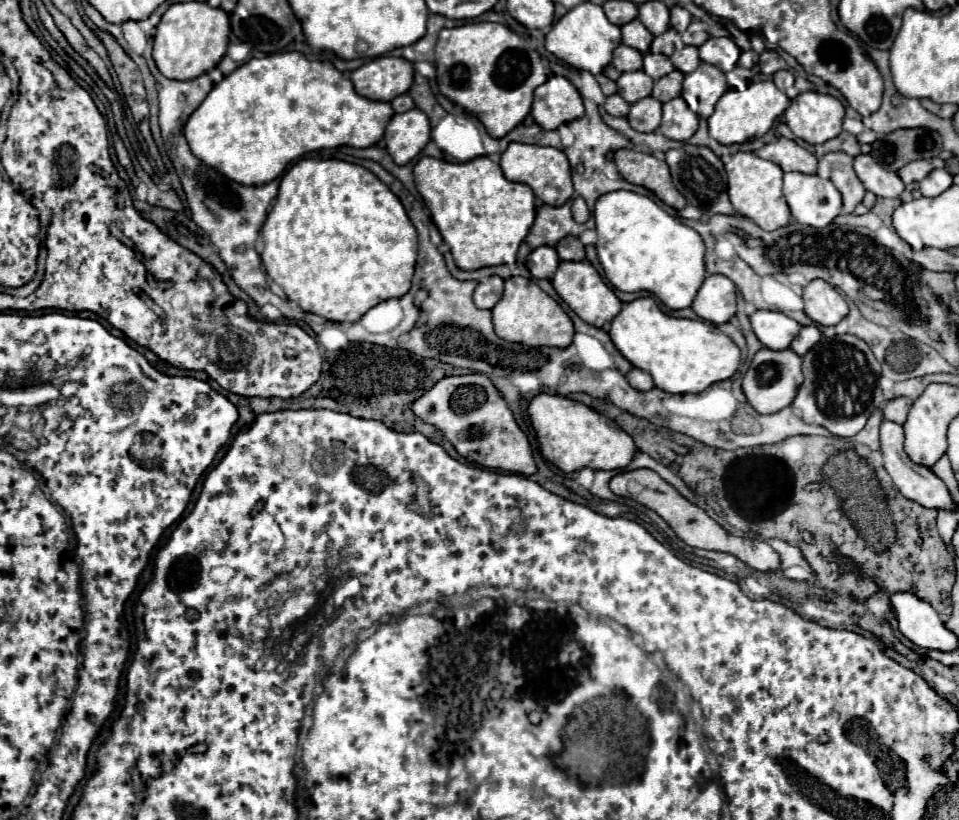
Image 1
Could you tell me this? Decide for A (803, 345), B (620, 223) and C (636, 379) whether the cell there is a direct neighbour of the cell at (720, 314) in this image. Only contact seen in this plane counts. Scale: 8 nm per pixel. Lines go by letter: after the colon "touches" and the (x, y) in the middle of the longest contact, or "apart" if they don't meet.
A: apart
B: touches (697, 290)
C: apart

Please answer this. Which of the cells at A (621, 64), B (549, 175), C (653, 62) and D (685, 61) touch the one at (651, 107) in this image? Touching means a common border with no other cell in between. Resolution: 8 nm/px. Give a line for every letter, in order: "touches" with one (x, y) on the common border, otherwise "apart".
A: apart
B: apart
C: apart
D: apart

